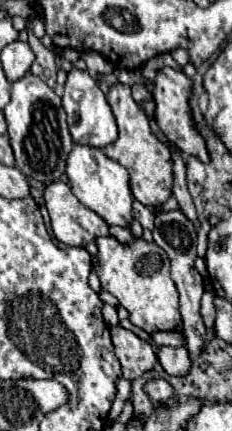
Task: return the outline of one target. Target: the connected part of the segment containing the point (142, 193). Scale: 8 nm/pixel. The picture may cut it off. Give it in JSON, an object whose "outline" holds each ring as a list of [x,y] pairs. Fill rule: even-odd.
{"outline":[[[125,84],[111,86],[107,92],[107,100],[119,126],[119,138],[109,146],[105,146],[105,154],[127,168],[131,192],[143,206],[153,208],[163,204],[171,196],[171,184],[173,184],[173,162],[169,148],[153,136],[149,120],[145,112],[139,108],[139,104],[135,104],[129,86]]]}

